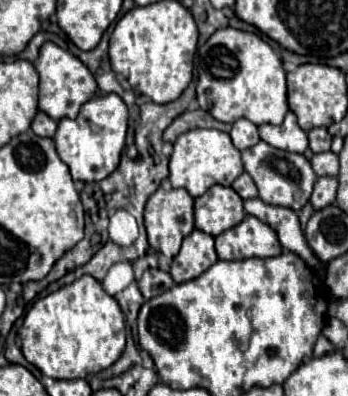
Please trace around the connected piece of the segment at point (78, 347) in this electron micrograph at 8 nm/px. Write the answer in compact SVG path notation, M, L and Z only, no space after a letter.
M83 275L71 285L65 285L59 291L37 299L23 319L19 337L25 359L41 373L51 379L77 379L87 377L89 373L99 373L119 359L125 349L125 317L117 299L107 295L107 291L103 291L97 279L93 279L91 275Z

